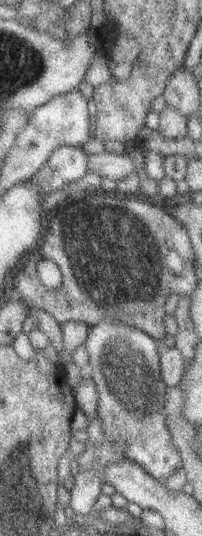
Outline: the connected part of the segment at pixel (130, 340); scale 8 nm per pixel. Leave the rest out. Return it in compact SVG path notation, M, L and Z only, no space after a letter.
M100 319L97 324L88 326L87 339L82 346L89 357L86 374L93 381L97 391L96 416L101 421L104 436L125 447L126 458L138 464L149 476L163 481L181 466L181 461L165 426L162 406L163 393L167 386L161 382L159 374L158 342L126 324L122 326Z

